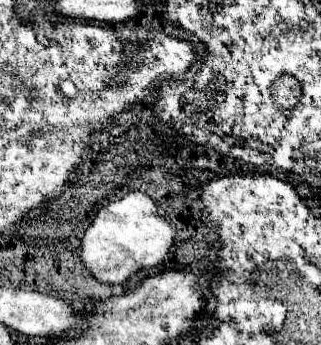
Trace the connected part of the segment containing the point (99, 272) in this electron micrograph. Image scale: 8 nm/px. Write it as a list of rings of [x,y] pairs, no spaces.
[[[132,190],[124,198],[104,206],[82,238],[80,258],[84,266],[106,284],[124,284],[140,270],[156,268],[170,254],[176,238],[176,224],[158,214],[158,204],[144,192]]]

